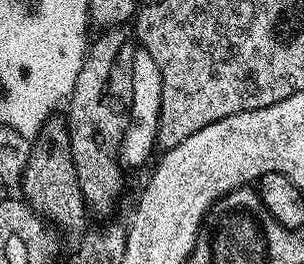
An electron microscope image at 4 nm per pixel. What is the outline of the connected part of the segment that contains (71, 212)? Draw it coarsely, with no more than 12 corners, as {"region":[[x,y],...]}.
{"region":[[69,128],[32,139],[19,190],[50,226],[84,234],[87,207]]}

